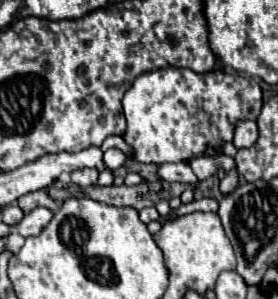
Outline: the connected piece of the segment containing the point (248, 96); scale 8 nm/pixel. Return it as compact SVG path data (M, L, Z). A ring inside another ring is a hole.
M164 67L138 75L132 87L124 93L122 109L126 117L124 141L134 149L132 159L138 163L156 163L166 161L192 161L200 155L216 155L222 151L224 143L230 143L238 121L256 119L262 109L262 91L256 79L242 75L232 75L222 69L212 69L208 73L194 73L192 69L182 67Z

